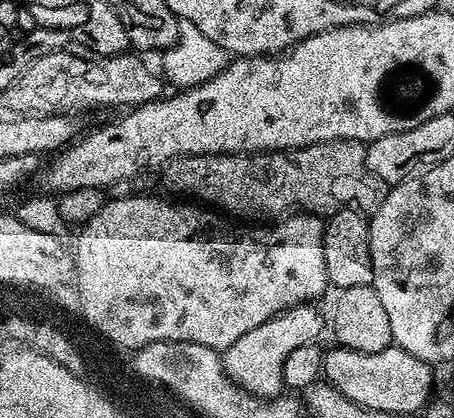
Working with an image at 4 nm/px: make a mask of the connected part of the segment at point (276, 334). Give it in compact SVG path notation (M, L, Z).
M302 303L299 307L290 307L287 311L275 315L265 325L257 325L257 329L249 329L233 345L222 352L223 372L248 395L275 397L284 390L283 362L293 349L300 345L316 342L319 334L325 331L325 315L318 311L318 306Z

